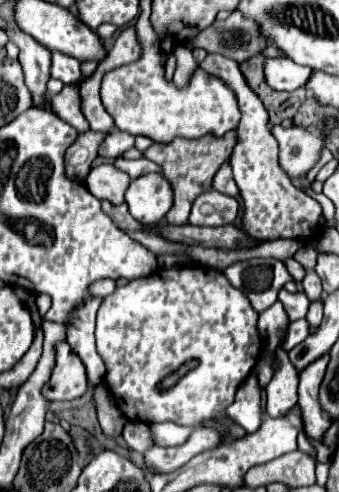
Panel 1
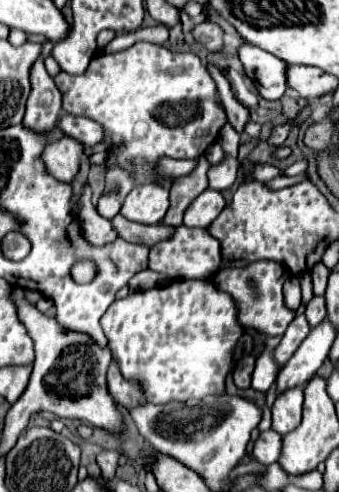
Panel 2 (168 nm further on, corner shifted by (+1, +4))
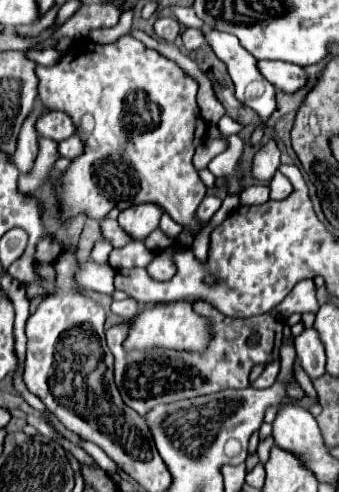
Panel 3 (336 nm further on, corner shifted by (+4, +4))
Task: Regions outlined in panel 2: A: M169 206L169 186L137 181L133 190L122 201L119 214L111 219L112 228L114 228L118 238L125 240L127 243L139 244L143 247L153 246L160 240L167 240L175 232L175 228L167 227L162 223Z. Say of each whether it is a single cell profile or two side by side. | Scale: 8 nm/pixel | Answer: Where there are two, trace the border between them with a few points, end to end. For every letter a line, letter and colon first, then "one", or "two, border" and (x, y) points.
A: two, border (119, 215), (126, 217), (130, 221), (143, 224), (161, 223)

